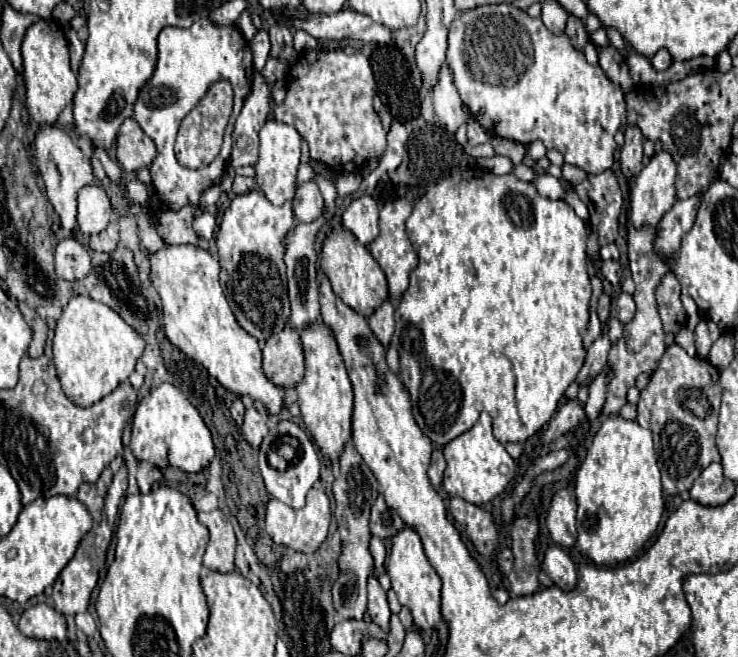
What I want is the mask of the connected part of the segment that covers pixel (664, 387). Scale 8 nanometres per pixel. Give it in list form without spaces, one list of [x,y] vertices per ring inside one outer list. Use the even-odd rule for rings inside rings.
[[[678,343],[666,347],[660,365],[650,377],[650,383],[640,391],[638,399],[638,425],[646,427],[654,435],[654,449],[658,455],[658,467],[662,473],[664,491],[678,495],[682,491],[690,491],[696,477],[714,461],[720,461],[720,453],[716,449],[716,427],[718,427],[718,411],[720,411],[720,385],[718,385],[718,369],[710,365],[704,357],[690,357]]]

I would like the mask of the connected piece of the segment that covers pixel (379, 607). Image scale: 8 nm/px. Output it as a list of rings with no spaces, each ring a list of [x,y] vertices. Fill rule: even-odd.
[[[374,575],[368,577],[368,613],[374,623],[378,623],[384,631],[388,631],[390,607],[386,601],[386,591],[380,587],[380,583]]]

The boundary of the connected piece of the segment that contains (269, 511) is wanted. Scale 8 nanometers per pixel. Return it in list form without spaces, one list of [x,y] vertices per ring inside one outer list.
[[[312,487],[308,491],[306,505],[298,511],[288,507],[282,501],[276,501],[276,499],[270,499],[266,505],[266,533],[272,537],[274,543],[290,547],[290,549],[300,551],[300,553],[314,553],[322,545],[322,541],[328,535],[330,519],[332,519],[332,513],[330,513],[328,495],[316,487]]]

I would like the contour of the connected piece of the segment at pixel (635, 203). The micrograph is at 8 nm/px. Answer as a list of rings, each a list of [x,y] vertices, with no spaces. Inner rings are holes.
[[[658,151],[638,173],[630,193],[630,223],[634,227],[658,225],[676,201],[676,163],[668,151]]]

